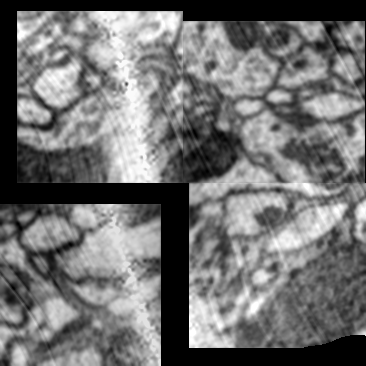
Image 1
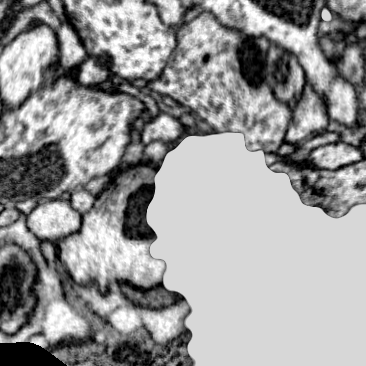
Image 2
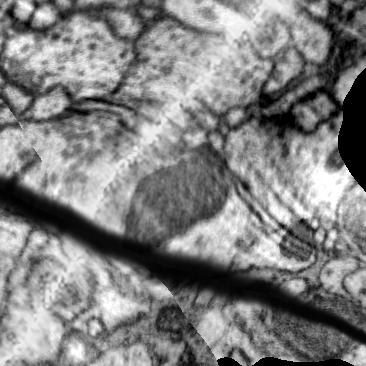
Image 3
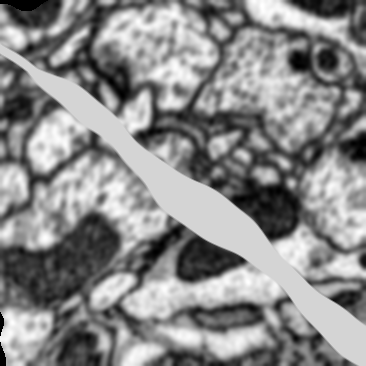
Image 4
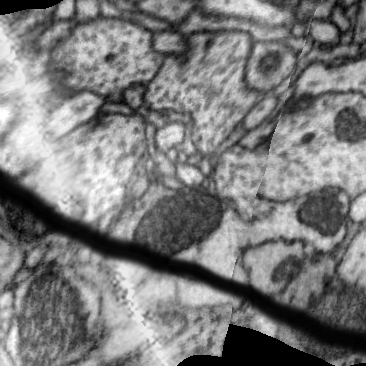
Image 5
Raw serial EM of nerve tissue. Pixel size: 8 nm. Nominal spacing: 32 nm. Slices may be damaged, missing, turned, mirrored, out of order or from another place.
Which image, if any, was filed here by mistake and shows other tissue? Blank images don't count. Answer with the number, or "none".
none

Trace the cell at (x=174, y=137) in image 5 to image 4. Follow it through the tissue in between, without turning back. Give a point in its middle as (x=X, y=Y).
(x=221, y=144)

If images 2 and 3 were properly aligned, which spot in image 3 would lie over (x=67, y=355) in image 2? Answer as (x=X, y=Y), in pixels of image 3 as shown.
(x=121, y=333)

